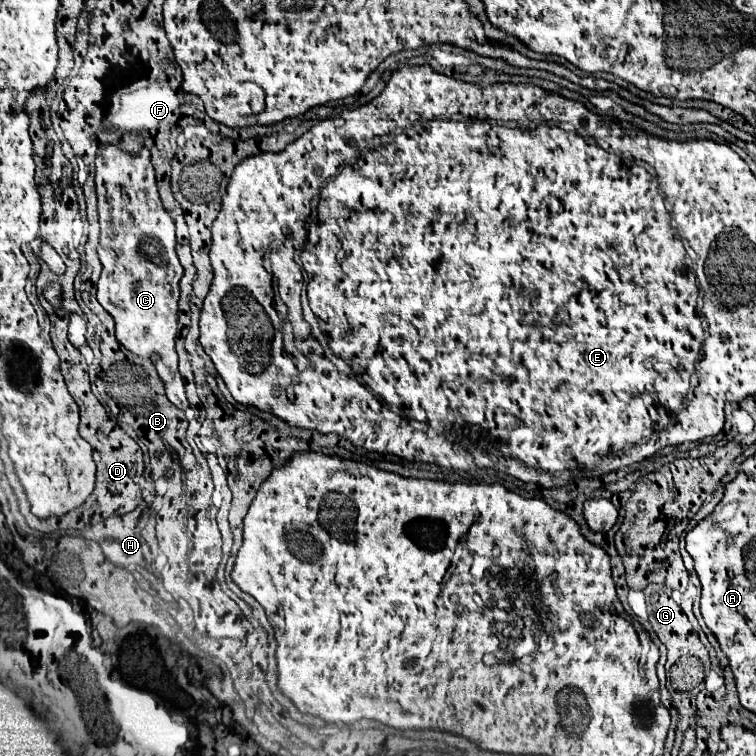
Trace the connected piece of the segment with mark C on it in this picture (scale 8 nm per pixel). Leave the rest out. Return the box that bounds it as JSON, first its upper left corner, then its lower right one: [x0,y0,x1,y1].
[95,146,189,410]

